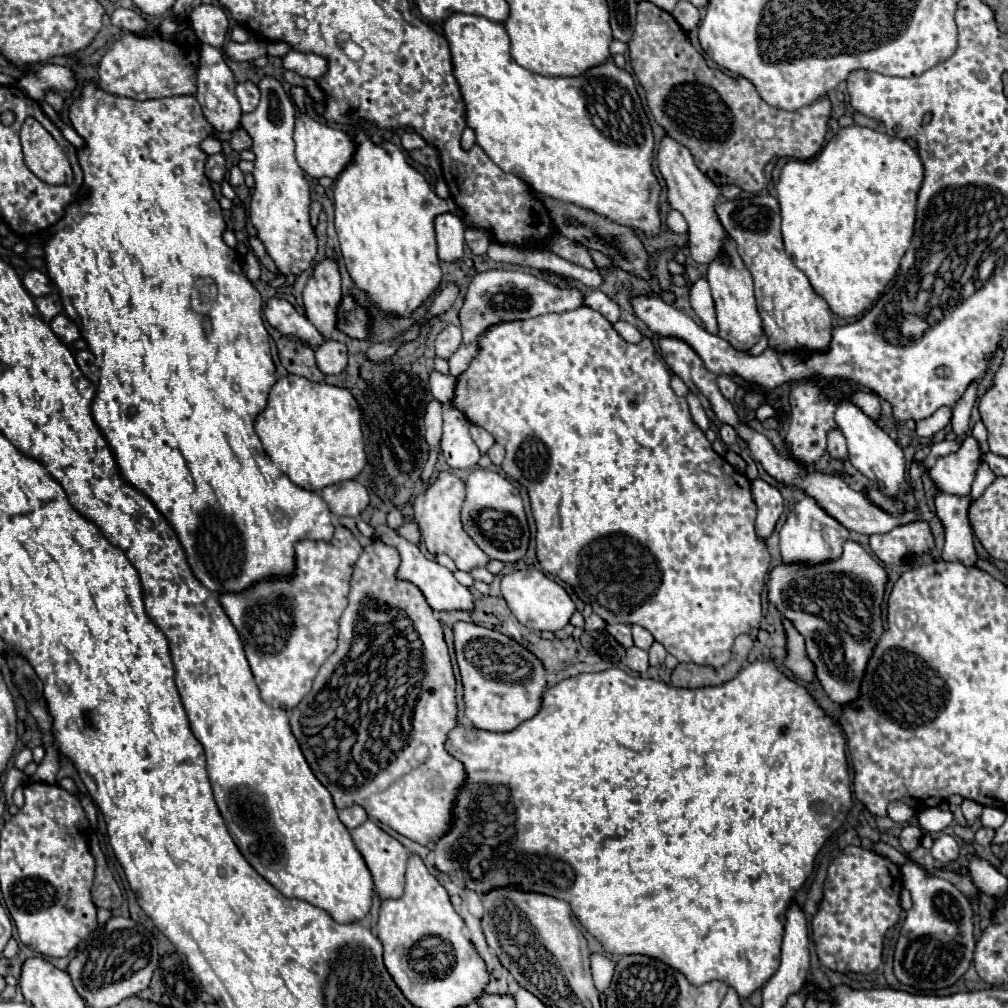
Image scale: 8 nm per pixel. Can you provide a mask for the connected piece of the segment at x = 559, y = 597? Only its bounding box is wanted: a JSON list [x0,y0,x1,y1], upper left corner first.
[501,570,575,632]

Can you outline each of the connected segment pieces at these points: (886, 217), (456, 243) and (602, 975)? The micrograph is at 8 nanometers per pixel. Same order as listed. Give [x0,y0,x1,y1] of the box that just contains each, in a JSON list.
[[777,126,923,318],[435,212,465,262],[591,954,613,992]]

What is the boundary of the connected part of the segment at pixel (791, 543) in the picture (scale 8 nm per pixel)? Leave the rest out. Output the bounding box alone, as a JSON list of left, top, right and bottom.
[779,496,849,564]

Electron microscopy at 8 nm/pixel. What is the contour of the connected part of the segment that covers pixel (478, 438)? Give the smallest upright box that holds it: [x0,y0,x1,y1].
[471,424,493,454]

